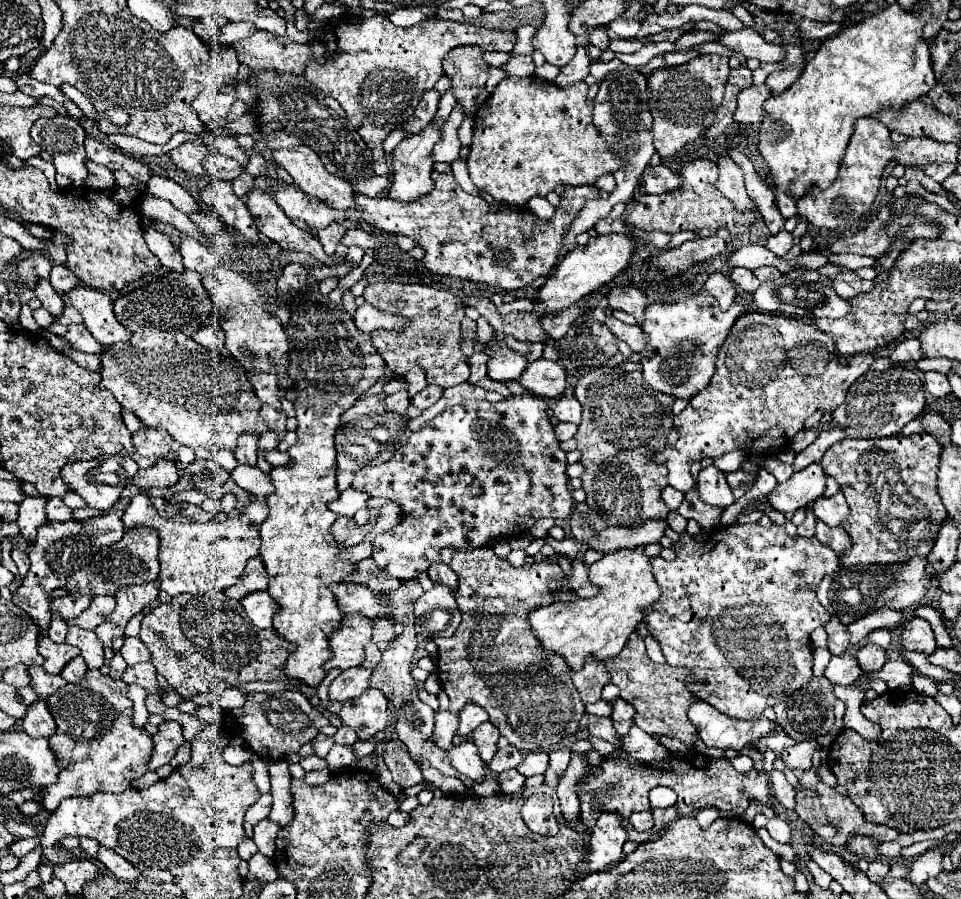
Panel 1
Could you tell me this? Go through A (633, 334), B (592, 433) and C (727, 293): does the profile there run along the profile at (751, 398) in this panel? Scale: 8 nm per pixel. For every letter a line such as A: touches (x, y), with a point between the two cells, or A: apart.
A: apart
B: touches (663, 450)
C: apart

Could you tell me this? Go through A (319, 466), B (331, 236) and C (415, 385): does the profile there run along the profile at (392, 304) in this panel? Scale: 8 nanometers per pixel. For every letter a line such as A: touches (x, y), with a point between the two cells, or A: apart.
A: touches (377, 350)
B: apart
C: touches (420, 368)

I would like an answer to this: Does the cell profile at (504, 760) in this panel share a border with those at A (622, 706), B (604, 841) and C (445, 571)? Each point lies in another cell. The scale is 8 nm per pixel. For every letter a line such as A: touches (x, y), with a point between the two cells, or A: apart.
A: apart
B: apart
C: apart

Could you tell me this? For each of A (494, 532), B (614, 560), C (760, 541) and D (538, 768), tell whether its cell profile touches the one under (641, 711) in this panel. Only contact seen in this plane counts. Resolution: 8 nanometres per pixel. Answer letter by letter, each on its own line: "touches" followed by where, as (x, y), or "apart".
A: apart
B: touches (622, 647)
C: touches (688, 679)
D: apart

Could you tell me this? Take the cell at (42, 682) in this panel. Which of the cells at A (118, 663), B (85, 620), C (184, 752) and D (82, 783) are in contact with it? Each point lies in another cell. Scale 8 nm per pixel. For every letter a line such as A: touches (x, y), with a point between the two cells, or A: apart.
A: apart
B: apart
C: apart
D: touches (56, 691)

